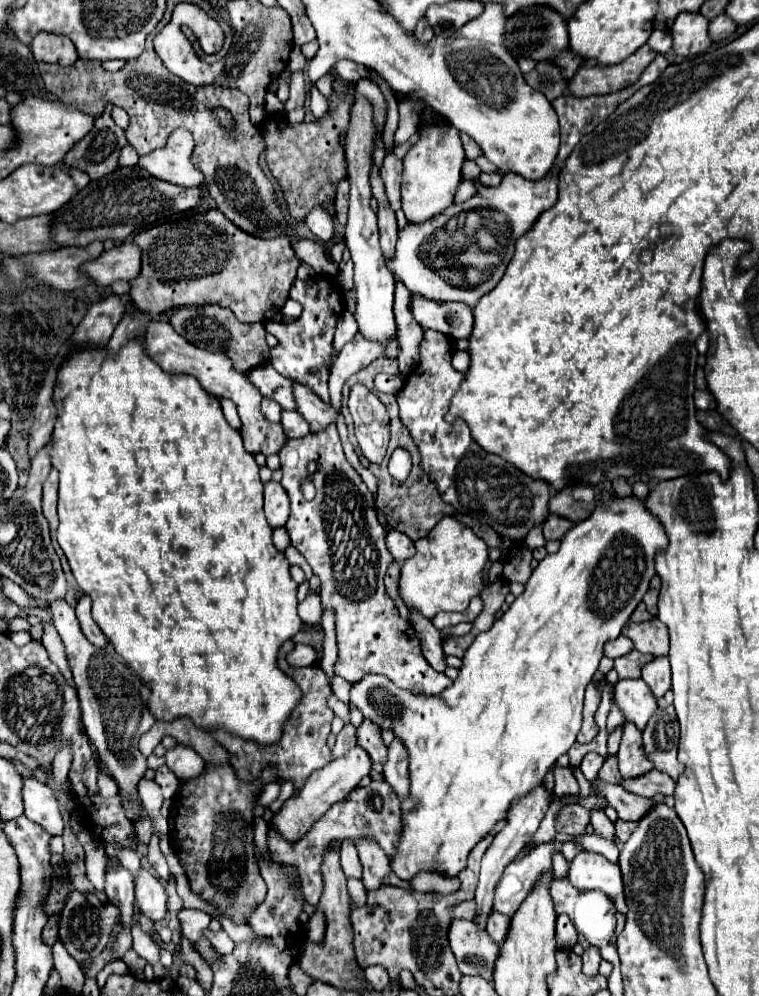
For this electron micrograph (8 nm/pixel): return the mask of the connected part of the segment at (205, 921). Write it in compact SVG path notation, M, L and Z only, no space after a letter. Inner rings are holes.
M182 908L179 911L179 921L183 927L183 935L189 941L197 941L199 937L203 937L203 929L209 927L211 917L203 911Z

